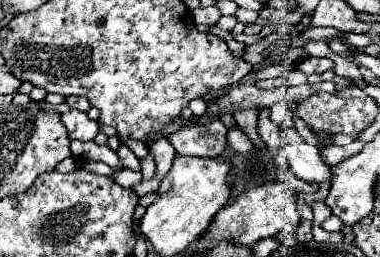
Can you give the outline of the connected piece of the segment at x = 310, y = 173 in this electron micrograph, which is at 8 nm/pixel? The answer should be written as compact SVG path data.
M282 128L280 132L286 142L282 152L290 160L290 166L298 178L302 178L306 182L316 182L316 184L334 180L332 166L328 166L322 160L322 152L318 148L308 146L306 140L296 130Z

